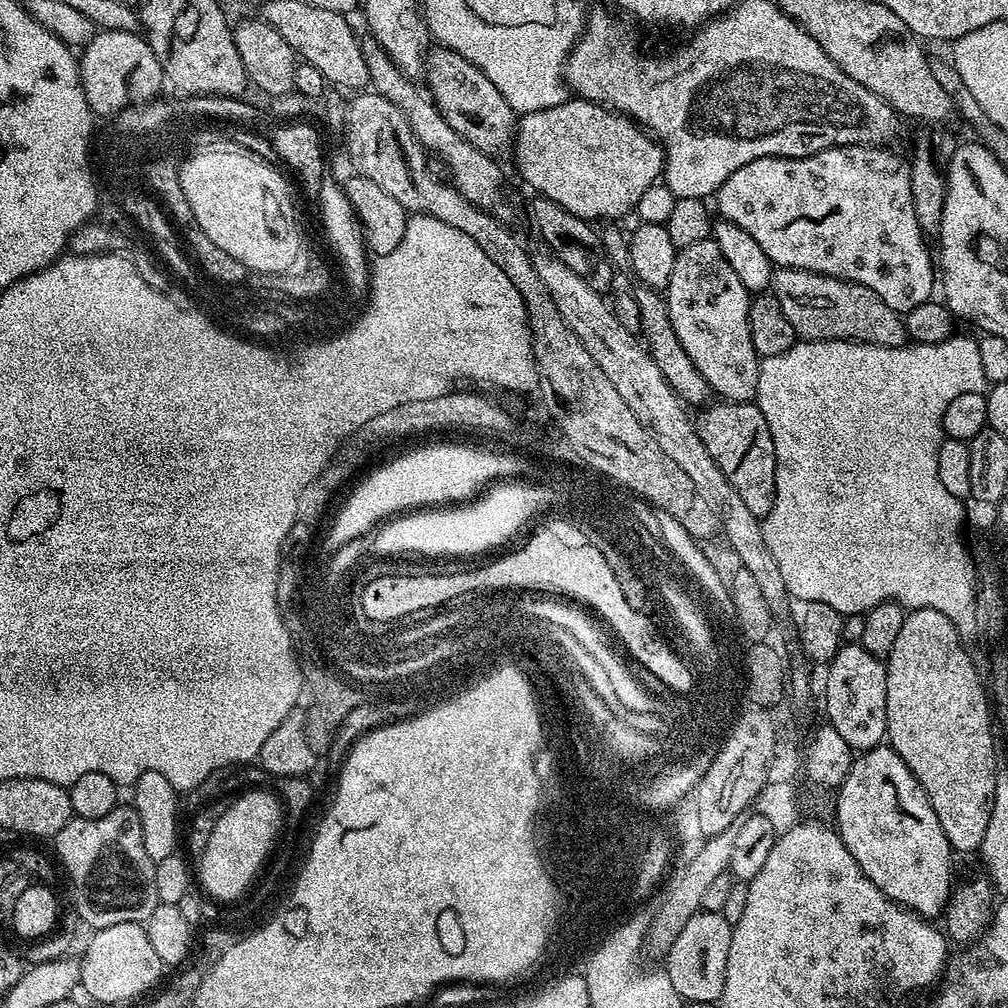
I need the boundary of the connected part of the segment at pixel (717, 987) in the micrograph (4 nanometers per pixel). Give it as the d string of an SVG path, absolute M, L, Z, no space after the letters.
M698 911L679 931L666 951L666 971L681 1001L706 1002L710 1006L719 1001L726 982L726 958L730 958L732 924L726 922L723 912Z

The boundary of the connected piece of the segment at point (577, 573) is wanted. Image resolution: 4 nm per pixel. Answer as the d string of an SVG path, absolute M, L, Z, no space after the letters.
M544 536L532 540L532 544L524 548L524 552L516 552L516 556L500 560L500 564L492 564L492 568L484 568L484 572L472 572L472 576L462 574L372 576L365 583L364 611L367 617L375 621L393 621L394 618L405 617L417 608L428 608L430 602L441 603L449 598L467 597L474 586L494 586L500 583L521 584L528 592L535 594L557 592L560 596L569 596L572 602L595 613L609 629L618 624L616 620L618 602L626 600L624 596L620 596L622 588L616 588L618 580L612 580L608 564L604 564L604 560L596 556L594 549L585 545L581 548L571 548L569 544L563 544L559 538Z

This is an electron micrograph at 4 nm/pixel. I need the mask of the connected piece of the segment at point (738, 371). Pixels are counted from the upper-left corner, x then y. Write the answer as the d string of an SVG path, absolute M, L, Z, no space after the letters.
M715 240L694 242L694 246L677 251L666 299L670 326L674 326L682 350L690 354L690 362L706 378L709 389L728 402L751 401L758 390L761 357L756 355L751 341L750 294Z

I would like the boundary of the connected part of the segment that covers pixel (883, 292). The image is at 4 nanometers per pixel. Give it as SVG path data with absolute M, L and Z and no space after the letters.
M845 144L842 148L815 152L813 156L767 156L746 162L715 192L715 211L720 211L719 215L734 226L742 226L766 250L776 268L797 268L870 286L890 310L907 314L914 306L933 299L934 256L928 253L929 241L914 214L907 163L901 160L900 164L899 158L888 151L892 150L884 146Z

